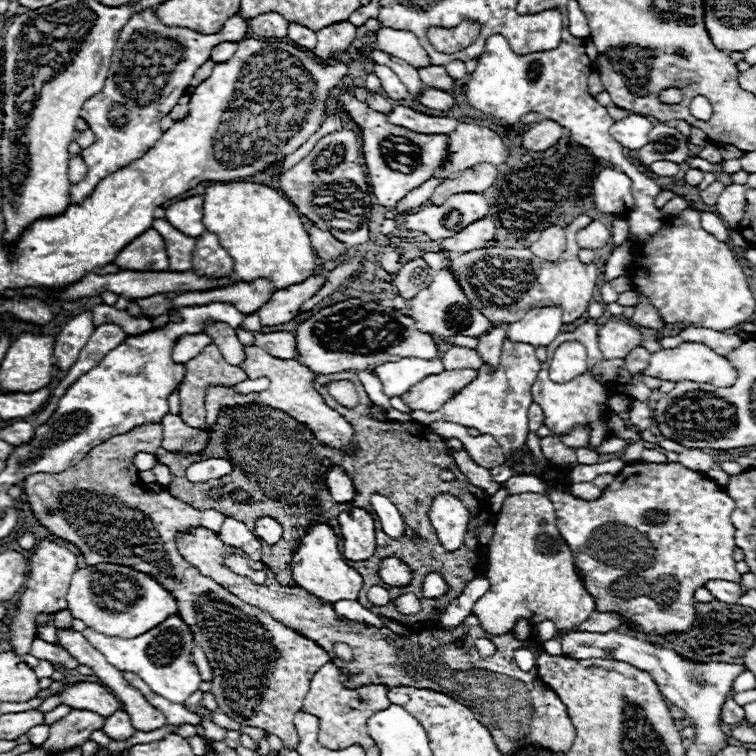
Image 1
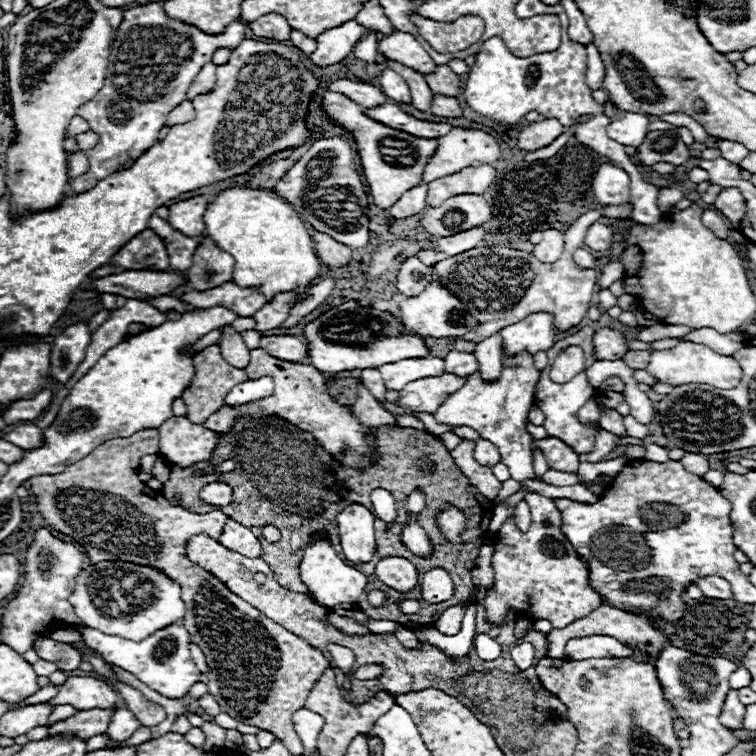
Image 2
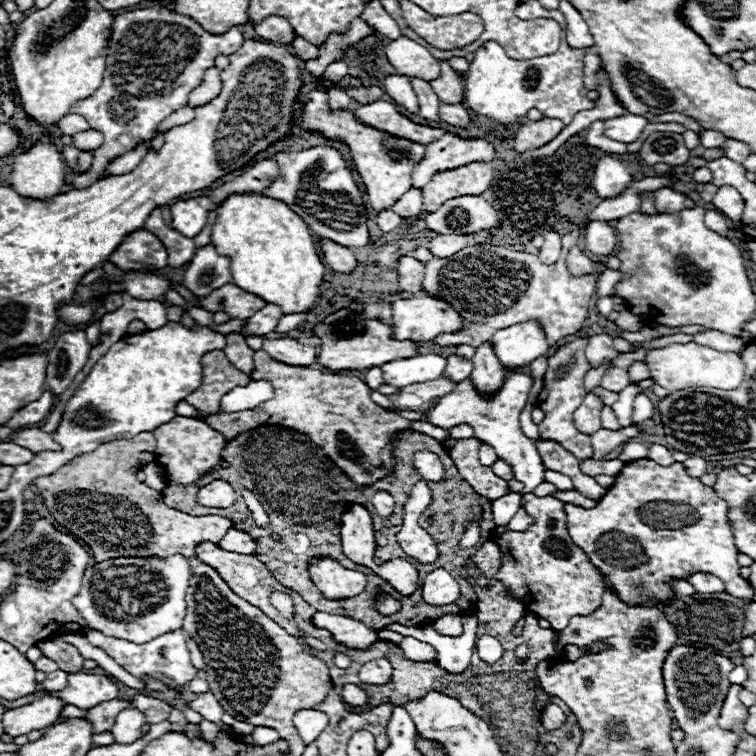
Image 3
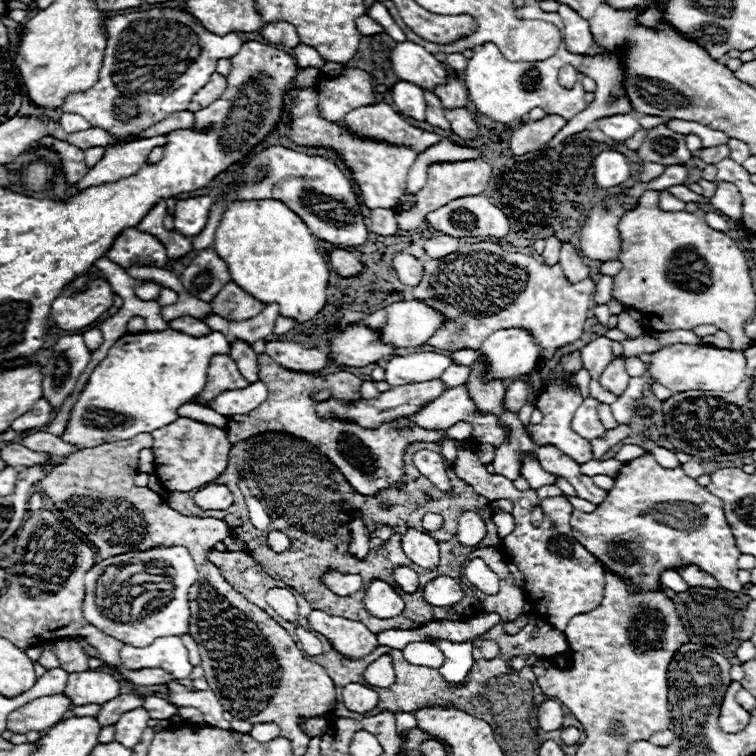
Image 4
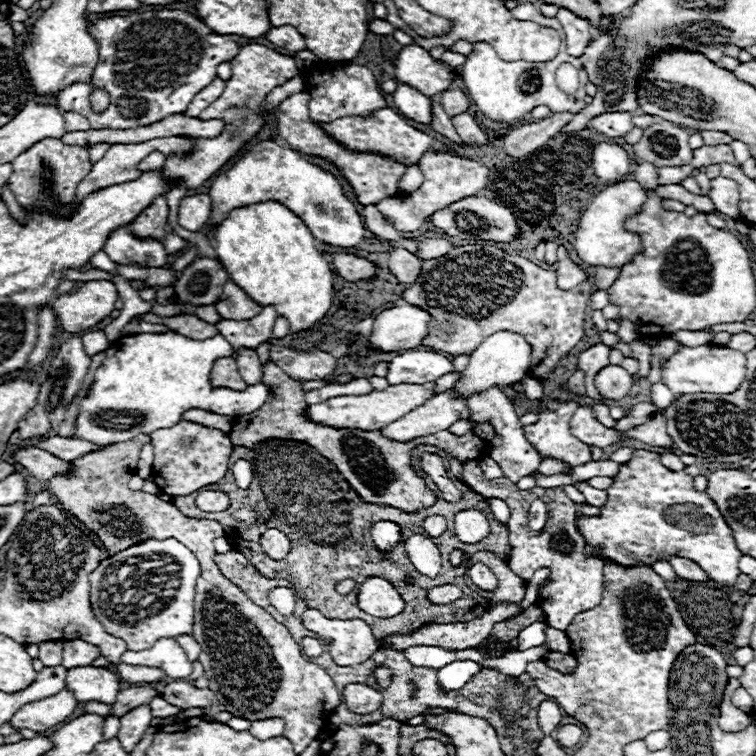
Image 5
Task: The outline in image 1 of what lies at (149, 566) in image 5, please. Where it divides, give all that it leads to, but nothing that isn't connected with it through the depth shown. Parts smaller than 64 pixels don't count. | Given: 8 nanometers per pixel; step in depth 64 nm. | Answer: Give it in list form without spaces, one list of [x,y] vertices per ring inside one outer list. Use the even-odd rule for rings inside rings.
[[[96,564],[76,570],[66,602],[72,616],[82,620],[88,628],[118,638],[140,636],[154,628],[154,624],[160,624],[166,616],[178,612],[176,600],[156,580],[118,564]]]

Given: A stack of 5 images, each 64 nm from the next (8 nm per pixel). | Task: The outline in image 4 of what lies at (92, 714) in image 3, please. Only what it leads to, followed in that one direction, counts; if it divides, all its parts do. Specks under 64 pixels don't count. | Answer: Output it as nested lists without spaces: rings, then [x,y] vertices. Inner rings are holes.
[[[120,694],[118,698],[106,702],[100,706],[100,712],[96,716],[100,728],[104,726],[110,726],[110,724],[116,724],[118,722],[118,716],[132,710],[132,708],[138,708],[142,706],[142,696],[136,696],[136,694]]]

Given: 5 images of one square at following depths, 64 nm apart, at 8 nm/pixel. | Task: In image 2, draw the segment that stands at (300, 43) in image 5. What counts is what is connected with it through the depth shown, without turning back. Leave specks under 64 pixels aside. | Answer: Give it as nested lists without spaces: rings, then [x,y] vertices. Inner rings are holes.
[[[264,14],[258,20],[250,22],[250,28],[256,36],[274,38],[274,40],[288,40],[290,38],[290,24],[280,14]]]

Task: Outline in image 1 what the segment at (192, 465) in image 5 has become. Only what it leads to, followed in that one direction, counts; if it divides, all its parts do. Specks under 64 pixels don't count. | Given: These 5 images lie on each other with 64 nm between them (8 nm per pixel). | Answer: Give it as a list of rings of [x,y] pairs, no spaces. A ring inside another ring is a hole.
[[[166,414],[162,418],[162,426],[164,426],[164,440],[162,440],[162,448],[166,450],[190,450],[190,452],[200,452],[206,448],[206,432],[198,430],[198,428],[190,428],[188,424],[182,422],[180,416],[174,414]]]

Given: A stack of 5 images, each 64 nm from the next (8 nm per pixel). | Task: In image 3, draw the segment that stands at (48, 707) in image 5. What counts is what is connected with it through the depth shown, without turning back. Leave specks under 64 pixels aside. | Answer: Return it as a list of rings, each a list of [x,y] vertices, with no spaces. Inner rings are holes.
[[[46,696],[38,702],[32,702],[32,704],[26,704],[22,708],[14,708],[14,710],[8,710],[4,716],[2,716],[2,726],[4,726],[4,732],[12,738],[16,736],[22,736],[22,734],[28,734],[30,730],[42,730],[42,728],[48,728],[52,726],[56,720],[58,720],[58,714],[62,710],[64,702],[56,696]]]

